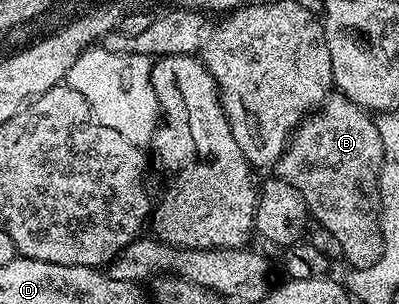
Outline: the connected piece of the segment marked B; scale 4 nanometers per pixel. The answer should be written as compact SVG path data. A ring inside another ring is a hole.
M332 94L323 101L318 110L310 113L303 123L291 133L287 142L287 149L283 151L281 158L273 165L273 172L278 179L292 184L301 194L301 198L305 198L308 213L313 217L314 223L318 227L330 230L337 237L337 242L341 242L342 259L348 260L348 265L351 268L364 268L365 266L373 266L373 262L377 262L377 258L381 258L381 250L383 249L383 231L379 225L379 171L382 165L383 143L381 142L378 123L373 119L372 113L365 108L357 107L352 100L346 100L342 94Z

